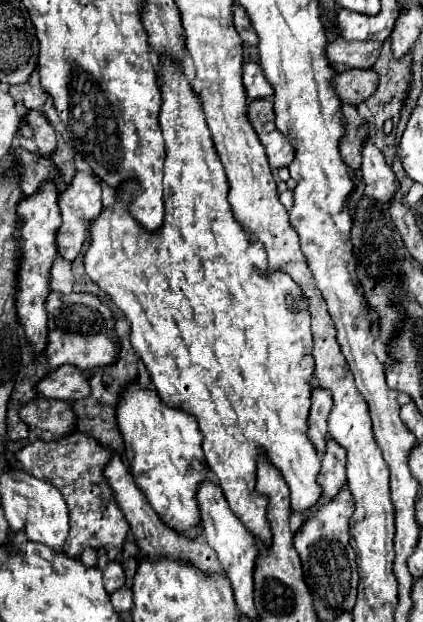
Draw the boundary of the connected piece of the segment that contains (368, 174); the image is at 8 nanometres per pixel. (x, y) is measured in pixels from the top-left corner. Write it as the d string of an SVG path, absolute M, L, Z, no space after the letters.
M370 138L362 144L362 178L364 178L364 194L388 204L398 192L398 184L394 172L384 160L384 154L374 146Z

